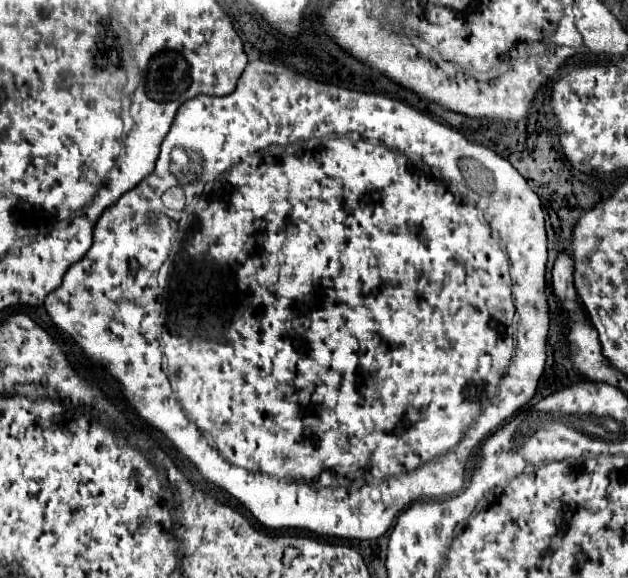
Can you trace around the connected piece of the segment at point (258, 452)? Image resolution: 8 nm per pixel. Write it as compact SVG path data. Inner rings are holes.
M255 60L255 62L249 62L247 68L243 70L243 74L239 78L239 84L237 84L233 94L223 96L223 98L197 96L197 98L191 98L191 100L187 100L179 106L175 122L173 122L169 134L165 136L165 140L161 144L161 154L157 158L155 170L145 180L141 180L133 190L125 192L113 206L109 206L103 212L103 216L95 224L93 246L89 248L89 252L81 260L77 260L75 264L69 266L69 270L63 276L63 284L47 296L45 310L47 310L49 318L53 320L53 324L59 330L63 330L65 334L69 334L93 364L101 364L113 378L117 378L123 398L149 426L163 432L171 440L171 444L177 448L177 452L183 454L209 484L213 484L217 488L223 488L223 490L227 490L227 494L235 496L263 526L275 528L275 530L279 530L279 528L299 528L299 530L315 532L319 536L335 536L335 538L349 538L349 540L375 540L391 528L395 516L401 510L405 510L409 504L413 504L417 500L423 500L423 498L441 498L441 496L455 494L463 486L463 480L465 480L463 470L467 468L467 464L471 460L471 454L476 453L477 446L535 396L537 382L544 373L547 330L549 330L549 308L547 308L547 296L545 296L545 266L547 266L547 234L545 234L545 218L543 218L543 210L541 210L541 200L529 188L527 180L511 166L509 160L501 158L499 154L495 154L487 146L481 146L481 144L467 140L463 133L449 128L449 126L432 116L413 110L411 106L407 106L399 100L393 100L393 98L387 98L387 96L381 96L381 94L365 94L365 92L355 92L355 90L323 84L323 82L317 82L317 80L311 80L307 76L297 74L295 70L291 70L287 66ZM177 146L185 152L199 154L199 158L201 158L201 164L197 164L197 160L193 160L189 174L187 174L187 170L185 172L181 170L181 176L173 174L173 168L171 168L173 162L169 160L169 152ZM191 172L195 174L195 180L187 178L187 176L191 176ZM171 186L181 186L185 190L185 196L187 196L185 208L179 210L179 212L165 208L163 202L161 202L161 194ZM131 258L135 258L139 262L139 270L137 270L135 278L131 278L131 274L129 274L129 260ZM305 482L313 482L313 484L319 484L319 486L361 486L361 484L363 486L361 488L313 488L313 484L305 484Z

